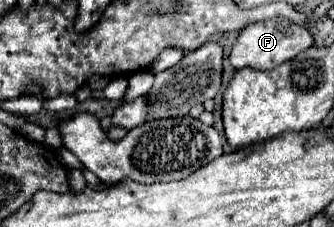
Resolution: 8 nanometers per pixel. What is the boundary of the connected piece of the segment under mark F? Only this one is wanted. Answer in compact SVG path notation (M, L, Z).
M277 17L277 19L271 19L271 21L249 23L247 27L243 27L237 41L233 43L233 51L229 55L229 61L235 69L243 69L243 67L275 69L277 65L293 59L295 55L299 55L301 51L305 51L311 45L313 45L313 37L305 27L295 25L289 19Z

